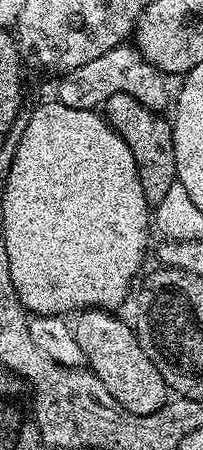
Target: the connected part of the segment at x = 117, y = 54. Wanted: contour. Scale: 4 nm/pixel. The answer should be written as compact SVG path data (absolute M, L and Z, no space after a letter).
M123 46L108 50L108 54L100 54L92 62L80 66L76 70L65 73L66 84L63 84L62 94L57 103L69 108L93 108L105 105L112 94L132 94L144 106L148 106L153 112L161 113L165 104L171 103L171 98L164 90L163 73L156 66L152 66L138 53L133 46Z

